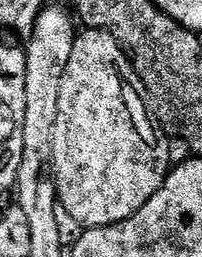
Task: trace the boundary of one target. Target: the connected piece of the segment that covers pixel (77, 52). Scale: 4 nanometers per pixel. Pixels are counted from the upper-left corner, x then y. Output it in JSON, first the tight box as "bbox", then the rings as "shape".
{"bbox":[52,32,172,229],"shape":[[[82,32],[77,37],[71,61],[60,82],[52,175],[61,211],[66,211],[76,223],[82,224],[83,229],[106,228],[109,224],[119,224],[129,216],[135,216],[150,201],[152,194],[162,188],[172,164],[169,150],[158,141],[157,131],[147,97],[140,91],[134,61],[126,49],[116,37],[106,32]]]}

